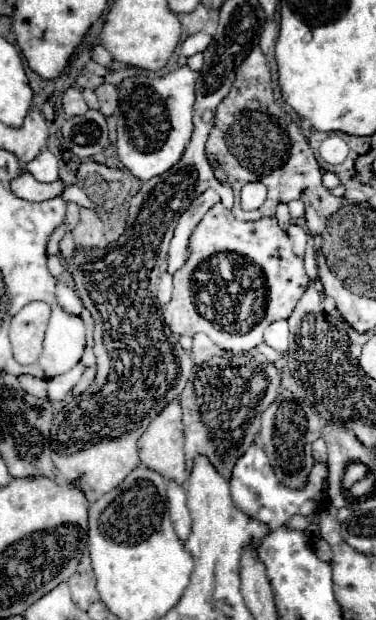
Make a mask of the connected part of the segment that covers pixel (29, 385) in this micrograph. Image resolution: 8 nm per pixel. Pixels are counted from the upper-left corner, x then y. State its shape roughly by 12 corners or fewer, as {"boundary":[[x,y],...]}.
{"boundary":[[21,375],[19,385],[31,395],[47,395],[47,381]]}

